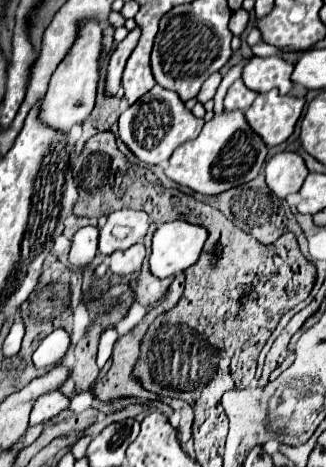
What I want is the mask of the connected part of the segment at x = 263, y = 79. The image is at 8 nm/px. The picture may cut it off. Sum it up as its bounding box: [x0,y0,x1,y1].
[241,55,293,95]

